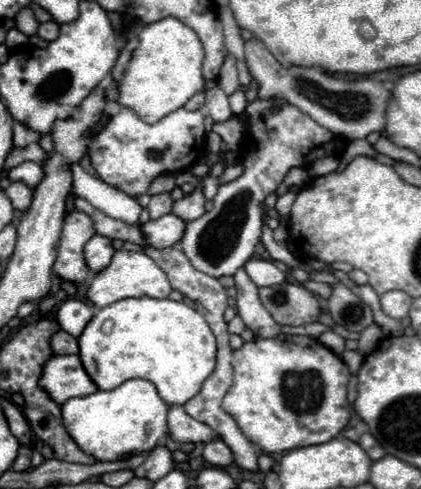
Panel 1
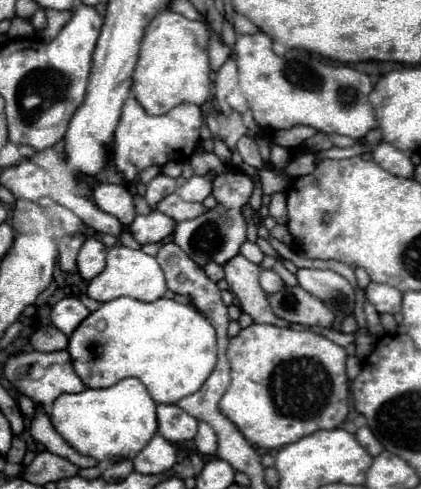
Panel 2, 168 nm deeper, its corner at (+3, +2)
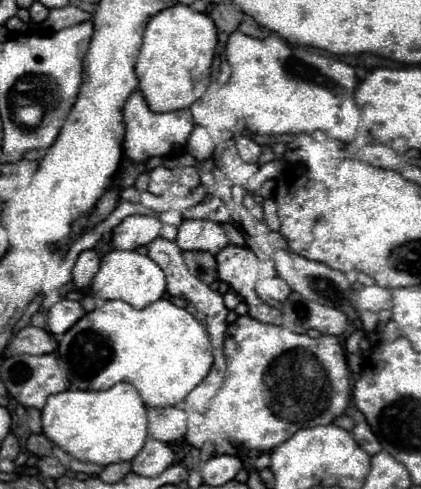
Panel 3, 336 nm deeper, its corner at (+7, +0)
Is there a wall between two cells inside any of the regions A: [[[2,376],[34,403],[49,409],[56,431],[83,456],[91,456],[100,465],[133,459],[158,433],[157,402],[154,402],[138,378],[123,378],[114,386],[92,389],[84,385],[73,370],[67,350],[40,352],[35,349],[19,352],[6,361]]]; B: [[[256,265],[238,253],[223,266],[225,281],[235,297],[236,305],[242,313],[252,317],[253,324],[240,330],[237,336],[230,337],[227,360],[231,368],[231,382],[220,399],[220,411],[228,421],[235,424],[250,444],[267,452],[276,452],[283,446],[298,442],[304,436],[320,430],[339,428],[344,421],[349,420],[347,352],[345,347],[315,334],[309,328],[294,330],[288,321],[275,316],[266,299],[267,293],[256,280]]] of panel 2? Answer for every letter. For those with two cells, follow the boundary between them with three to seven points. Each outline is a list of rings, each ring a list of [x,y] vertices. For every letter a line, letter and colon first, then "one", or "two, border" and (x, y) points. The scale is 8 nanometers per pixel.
A: two, border (87, 387), (76, 393), (62, 393), (50, 405), (49, 409)
B: two, border (253, 323), (271, 324), (289, 326)

